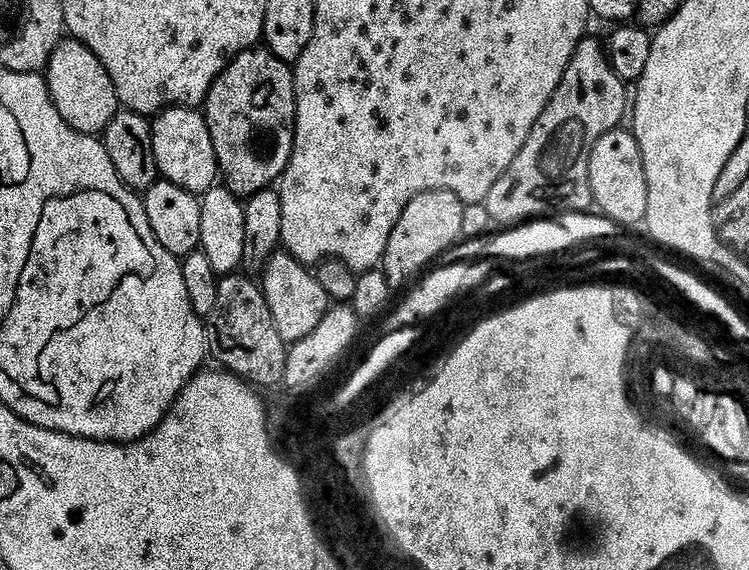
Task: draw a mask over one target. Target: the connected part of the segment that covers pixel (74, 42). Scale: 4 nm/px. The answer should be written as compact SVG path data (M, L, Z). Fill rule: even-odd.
M66 38L58 45L48 63L46 79L58 114L62 114L74 130L103 133L116 113L121 111L122 105L106 66L102 66L100 59L81 40Z

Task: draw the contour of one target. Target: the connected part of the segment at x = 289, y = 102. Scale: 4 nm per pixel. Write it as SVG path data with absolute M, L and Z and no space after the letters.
M264 46L245 48L222 70L208 91L202 111L208 119L210 138L214 138L214 154L219 160L225 187L237 198L247 200L279 181L293 156L296 137L296 77L289 61L278 59Z

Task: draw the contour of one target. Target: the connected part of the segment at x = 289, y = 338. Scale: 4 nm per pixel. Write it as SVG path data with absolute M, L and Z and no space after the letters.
M277 250L265 265L262 278L264 297L284 343L291 346L306 338L306 334L314 334L318 322L322 322L330 307L326 290L322 290L322 282L318 282L315 271L310 270L309 265L300 263L287 250Z

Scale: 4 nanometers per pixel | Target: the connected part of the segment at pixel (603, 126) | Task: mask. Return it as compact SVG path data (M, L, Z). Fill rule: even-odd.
M593 38L581 40L578 50L574 50L574 58L570 58L570 66L566 66L566 74L554 94L550 98L550 106L542 110L542 118L534 122L534 130L530 130L530 138L526 138L526 146L518 150L518 158L510 162L510 170L494 182L494 190L490 190L484 201L486 210L490 210L490 218L496 226L515 226L533 218L544 218L555 208L569 208L572 212L580 212L583 208L592 208L592 187L590 186L590 154L592 147L610 130L621 127L630 112L630 92L627 92L626 81L612 68L612 61L603 43Z

